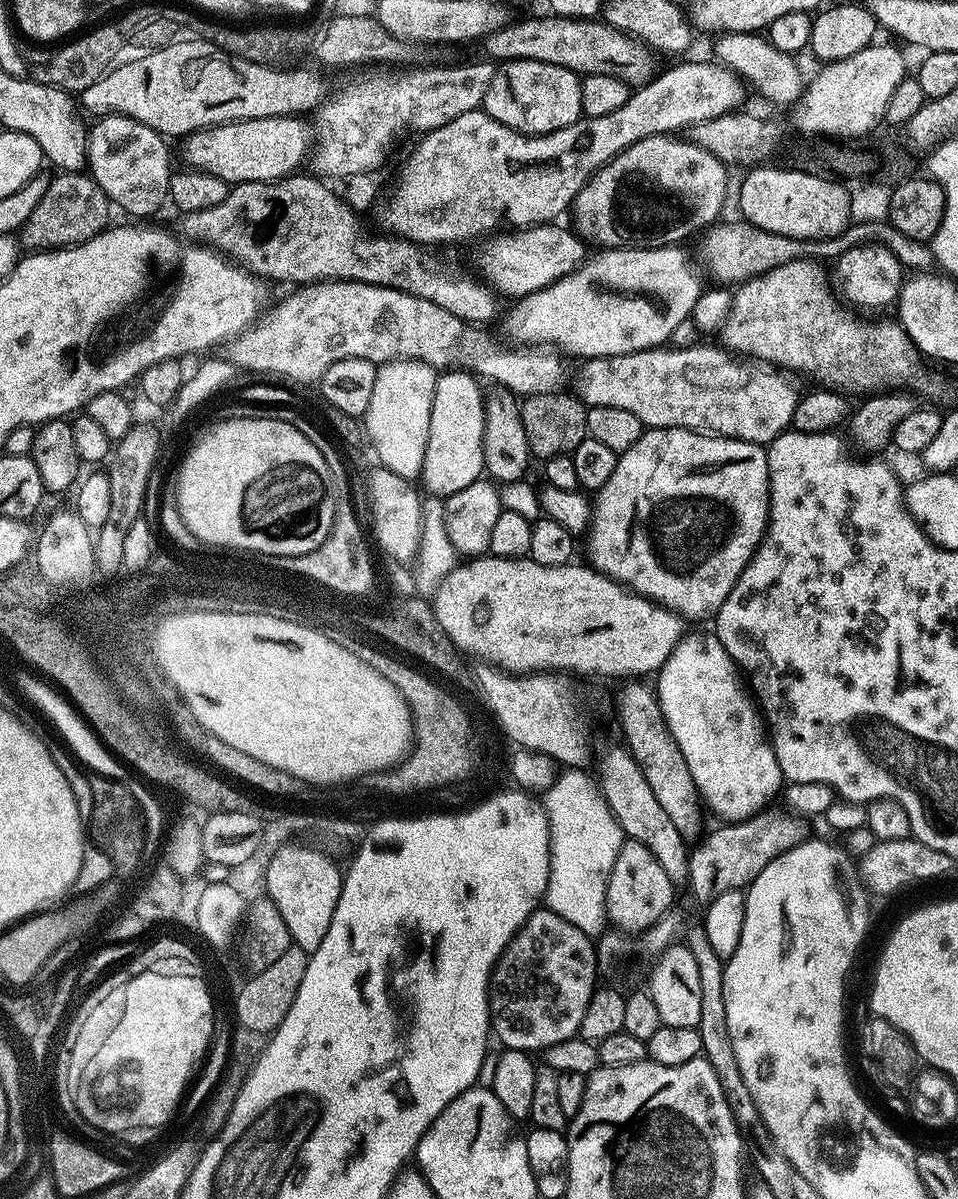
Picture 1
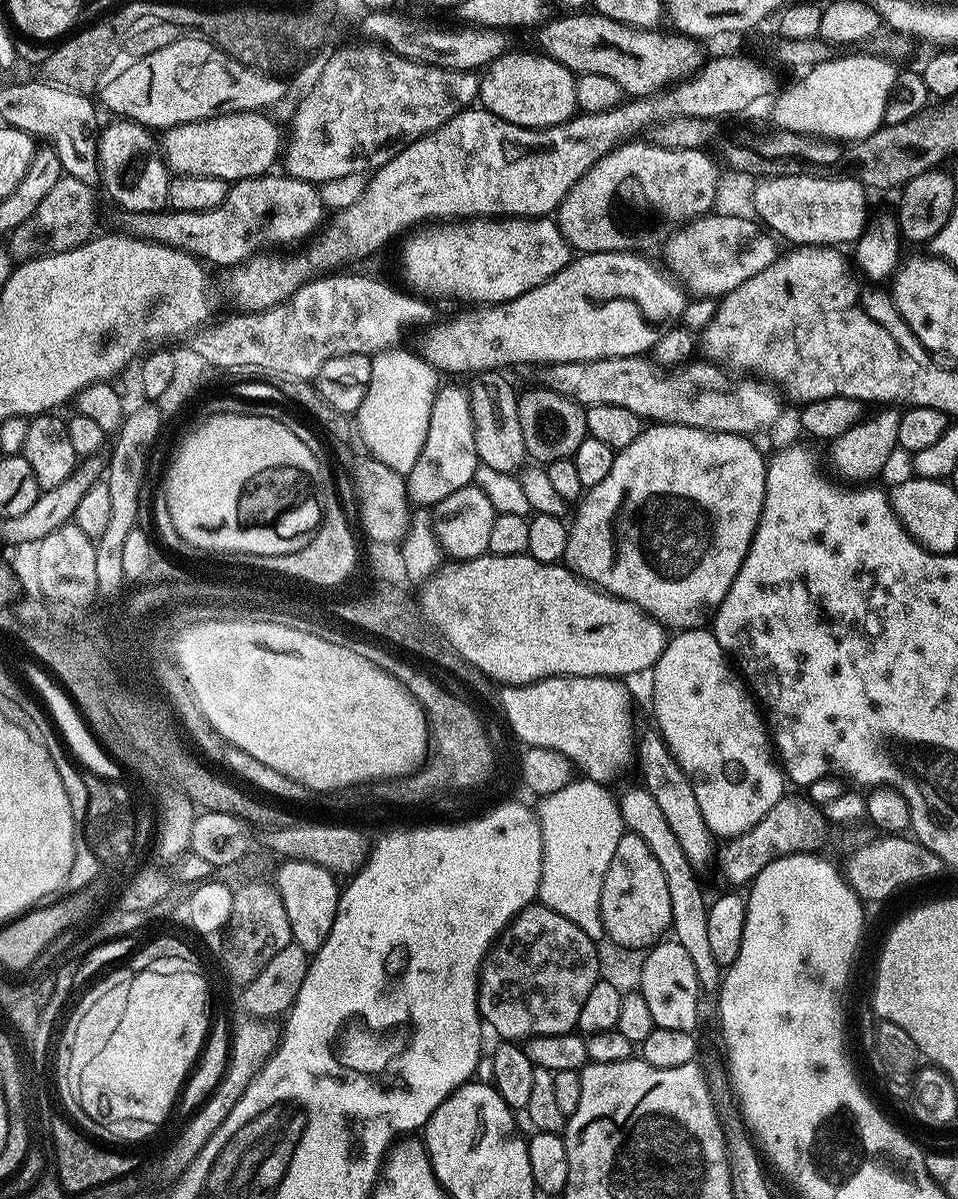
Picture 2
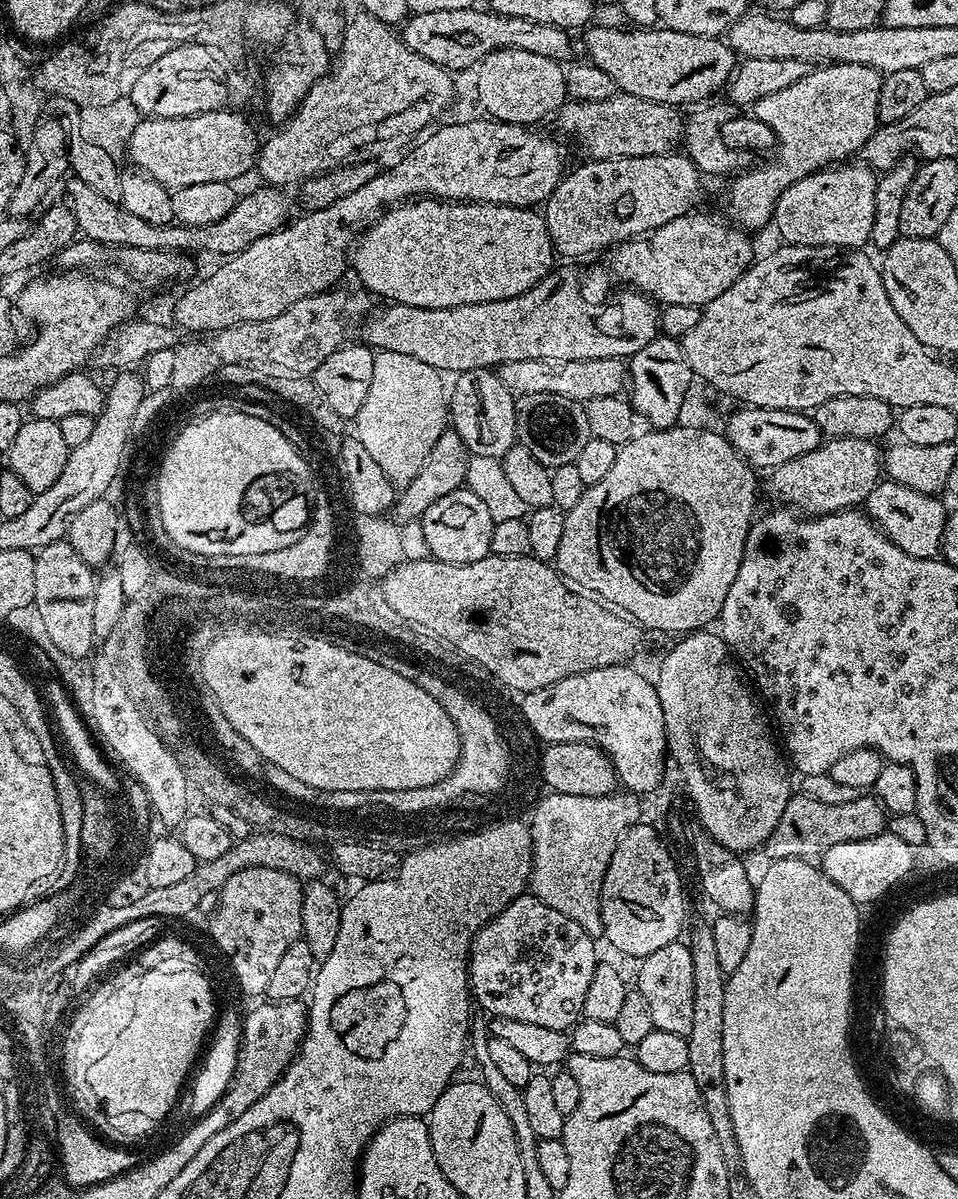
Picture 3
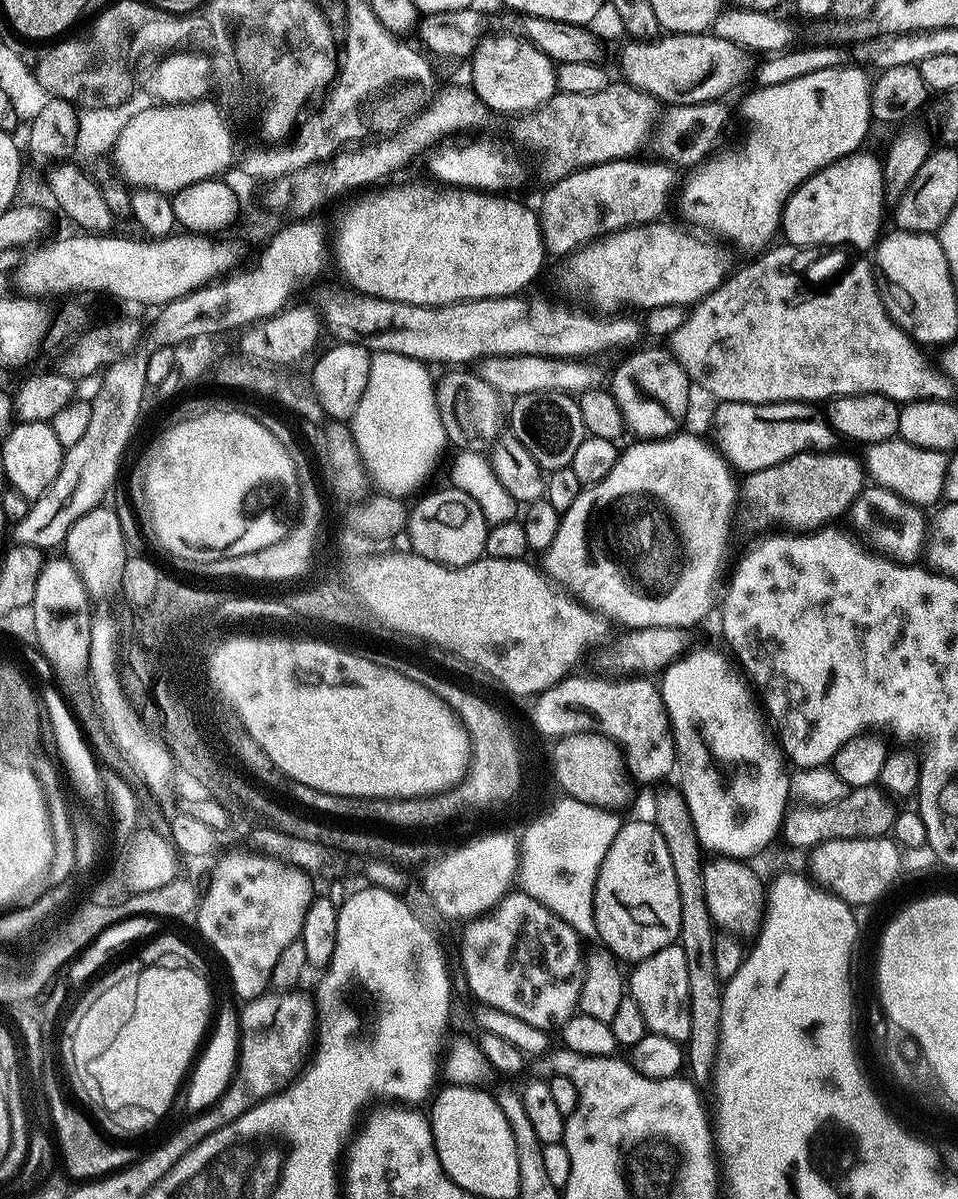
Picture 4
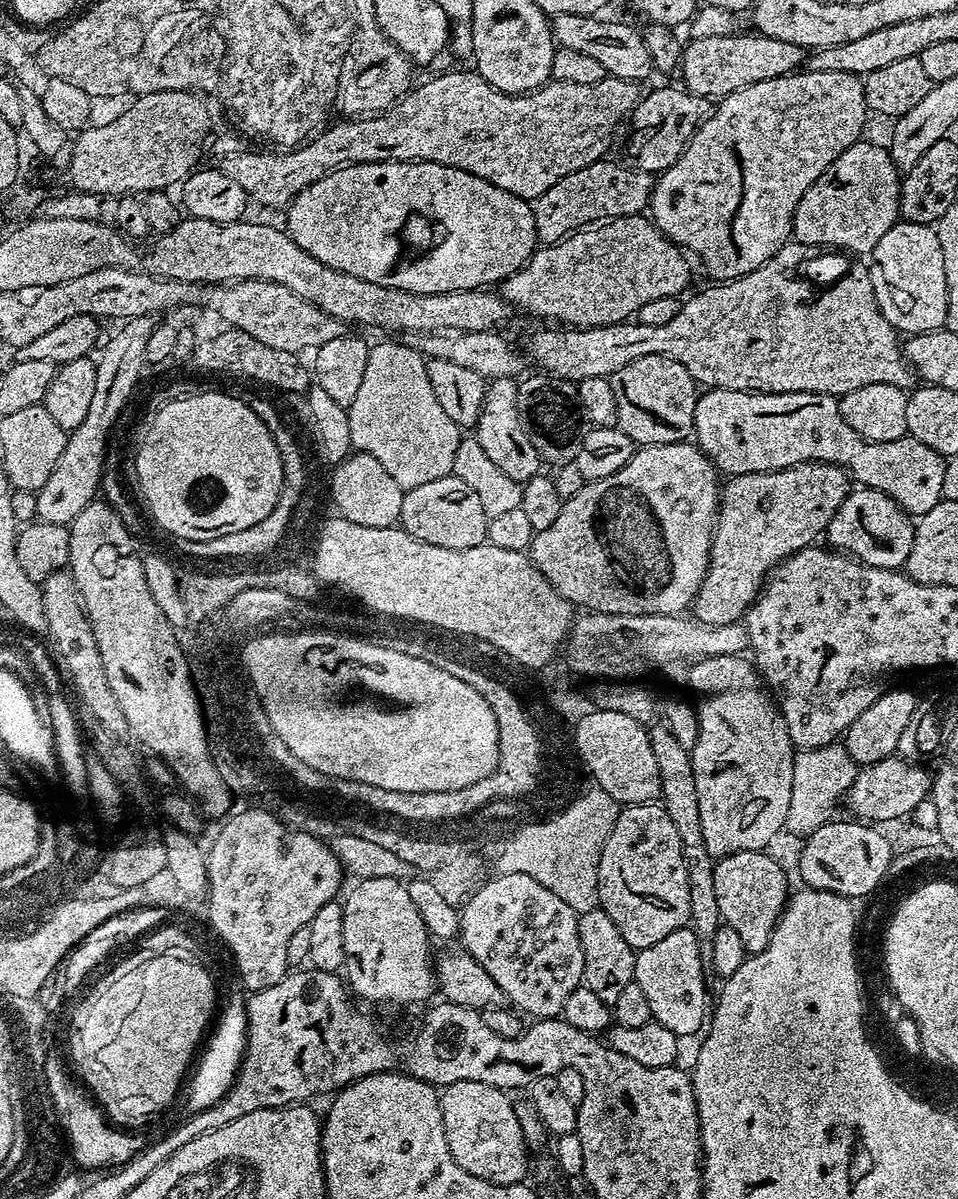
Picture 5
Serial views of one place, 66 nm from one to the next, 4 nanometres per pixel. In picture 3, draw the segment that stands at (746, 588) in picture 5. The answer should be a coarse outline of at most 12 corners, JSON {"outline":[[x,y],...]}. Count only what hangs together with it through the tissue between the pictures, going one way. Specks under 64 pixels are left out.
{"outline":[[825,439],[771,469],[768,492],[808,518],[863,505],[875,440]]}

